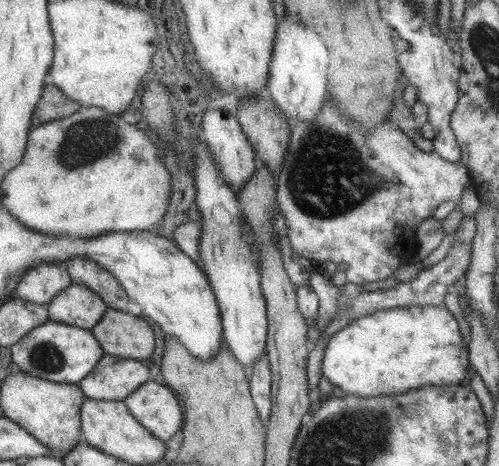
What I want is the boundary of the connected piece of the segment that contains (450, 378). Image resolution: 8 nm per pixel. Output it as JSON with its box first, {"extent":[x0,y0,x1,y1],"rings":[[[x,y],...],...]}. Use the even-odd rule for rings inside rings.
{"extent":[320,304,468,396],"rings":[[[415,304],[411,306],[403,306],[397,308],[391,308],[387,310],[379,310],[372,312],[371,314],[361,316],[354,320],[351,320],[345,328],[338,330],[333,334],[327,345],[324,348],[323,358],[321,360],[320,373],[332,384],[341,388],[343,392],[347,394],[357,394],[357,396],[389,396],[389,394],[403,394],[403,392],[409,392],[413,388],[421,388],[421,386],[441,386],[448,384],[458,384],[463,380],[466,374],[466,368],[468,365],[468,349],[467,345],[461,340],[459,328],[457,327],[457,321],[455,318],[445,309],[444,305],[439,306],[417,306]]]}

